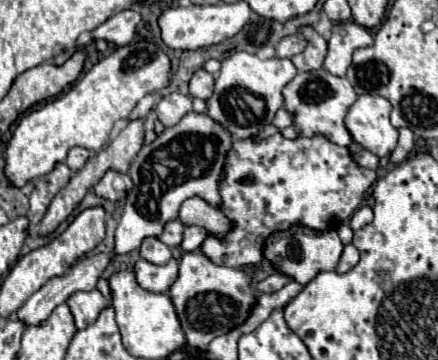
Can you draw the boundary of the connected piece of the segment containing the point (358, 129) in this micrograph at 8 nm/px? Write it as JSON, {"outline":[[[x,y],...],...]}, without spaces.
{"outline":[[[360,95],[348,109],[346,127],[356,143],[378,157],[396,147],[398,131],[390,125],[390,101],[380,95]]]}

